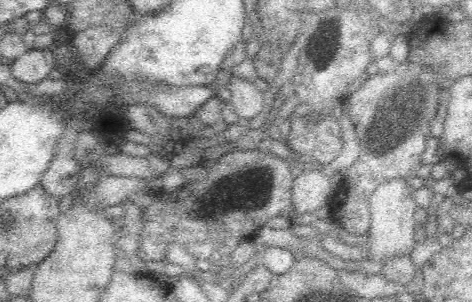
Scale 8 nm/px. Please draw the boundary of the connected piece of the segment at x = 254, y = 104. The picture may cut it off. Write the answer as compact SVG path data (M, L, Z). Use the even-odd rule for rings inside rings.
M231 77L228 92L225 94L228 102L233 106L239 122L245 123L253 117L259 116L264 101L263 88L257 88L257 81L248 81L244 78Z

